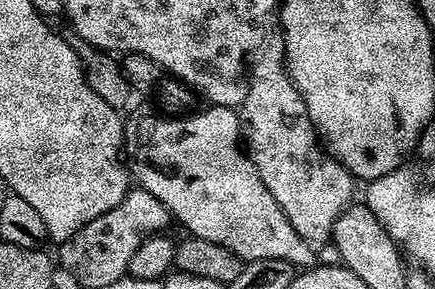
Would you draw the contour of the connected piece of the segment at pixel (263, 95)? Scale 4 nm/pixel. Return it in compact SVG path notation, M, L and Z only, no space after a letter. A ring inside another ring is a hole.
M273 35L264 40L262 46L255 48L250 57L246 79L248 93L242 105L242 136L246 141L248 157L254 162L262 182L266 182L266 190L274 194L274 202L282 206L282 214L286 214L290 226L294 226L302 239L319 246L331 237L334 222L338 222L340 215L353 203L352 191L358 187L357 181L322 147L316 128L310 122L306 102L288 73L283 35Z

